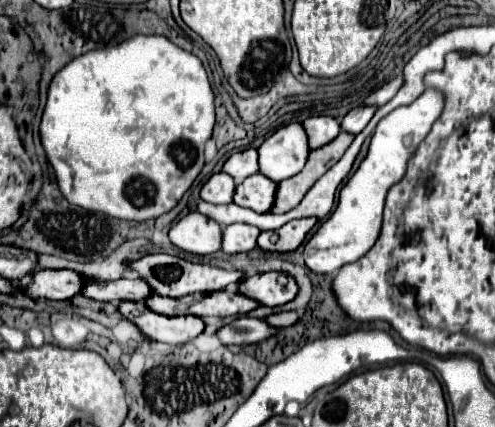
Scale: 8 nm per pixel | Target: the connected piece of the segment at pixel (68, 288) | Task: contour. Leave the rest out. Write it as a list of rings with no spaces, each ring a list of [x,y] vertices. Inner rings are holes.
[[[41,269],[31,273],[31,283],[21,291],[31,299],[71,299],[81,291],[83,277],[75,271]]]

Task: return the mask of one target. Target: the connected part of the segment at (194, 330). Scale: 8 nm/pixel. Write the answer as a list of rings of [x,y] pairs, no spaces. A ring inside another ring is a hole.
[[[121,301],[119,313],[131,321],[139,331],[153,341],[183,345],[193,341],[203,331],[203,321],[199,317],[167,317],[153,313],[147,305],[137,301]]]

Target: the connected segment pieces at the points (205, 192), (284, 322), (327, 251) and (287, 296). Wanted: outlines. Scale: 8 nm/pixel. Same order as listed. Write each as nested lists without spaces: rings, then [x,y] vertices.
[[[215,173],[207,179],[207,183],[201,189],[201,199],[207,203],[215,203],[215,205],[223,205],[223,203],[231,203],[233,201],[233,191],[235,191],[235,183],[227,173]]]
[[[289,311],[289,313],[275,313],[275,315],[269,315],[265,317],[265,323],[275,327],[275,329],[281,329],[281,327],[287,327],[287,325],[293,325],[297,321],[297,313]]]
[[[425,89],[411,105],[397,107],[379,121],[375,135],[371,137],[367,157],[361,161],[359,169],[339,191],[337,209],[305,245],[303,259],[313,273],[335,273],[337,269],[357,261],[371,249],[371,245],[379,237],[383,205],[389,187],[401,181],[401,177],[405,175],[407,159],[413,155],[415,147],[423,141],[423,137],[431,131],[431,125],[435,123],[441,111],[443,95],[435,89]]]
[[[257,273],[253,277],[245,277],[245,281],[239,281],[239,293],[261,305],[277,307],[295,297],[297,285],[287,273]]]

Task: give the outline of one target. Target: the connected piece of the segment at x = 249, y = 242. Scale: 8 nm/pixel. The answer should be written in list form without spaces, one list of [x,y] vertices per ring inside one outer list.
[[[233,223],[227,225],[223,229],[223,245],[221,251],[227,255],[235,255],[235,253],[247,253],[251,249],[257,247],[257,237],[259,237],[259,229],[251,227],[247,223]]]

